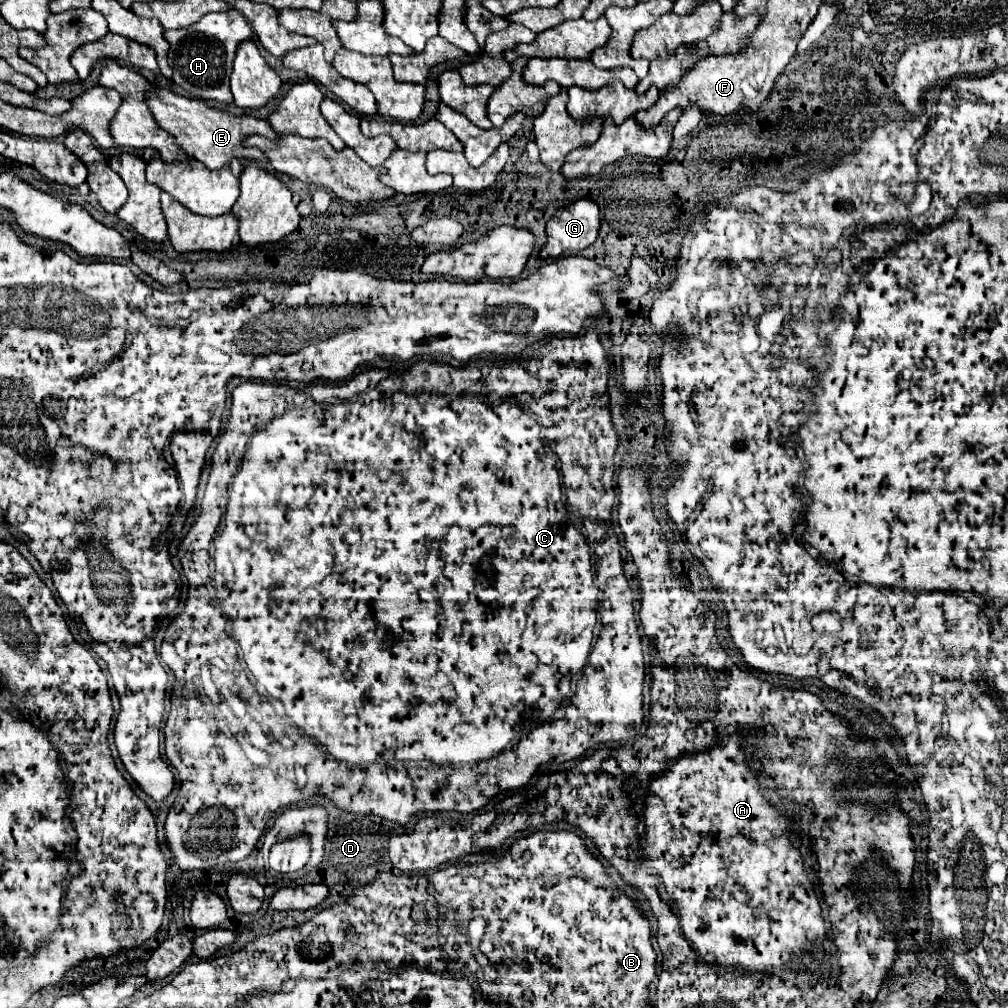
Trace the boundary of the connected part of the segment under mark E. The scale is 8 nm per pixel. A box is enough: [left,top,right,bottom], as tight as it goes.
[148,89,278,169]

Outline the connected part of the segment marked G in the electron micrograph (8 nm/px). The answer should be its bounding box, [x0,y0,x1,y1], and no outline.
[540,199,600,259]

